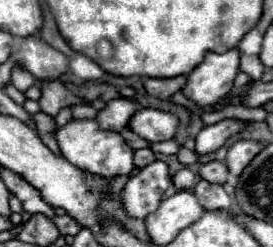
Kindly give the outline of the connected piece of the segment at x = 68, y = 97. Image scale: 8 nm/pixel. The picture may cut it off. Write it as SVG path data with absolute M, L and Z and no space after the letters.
M41 80L41 110L49 116L57 116L57 112L65 106L73 106L79 102L79 98L61 82L61 80Z

